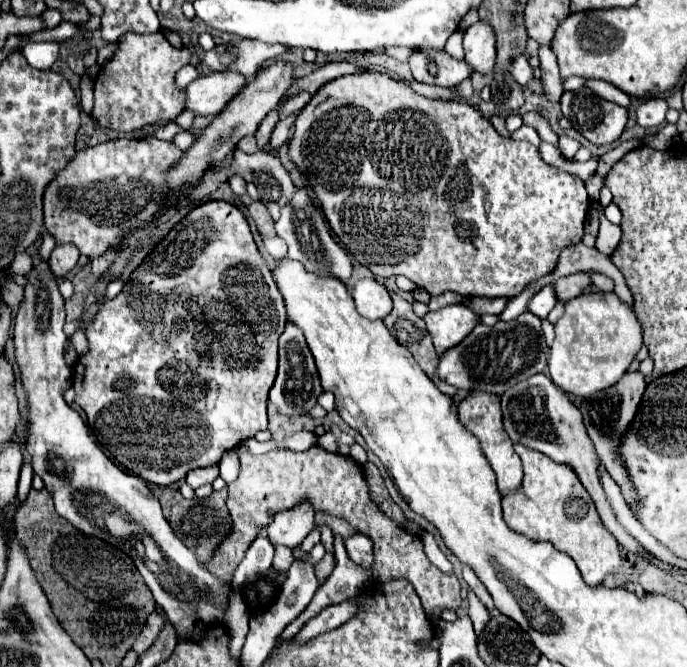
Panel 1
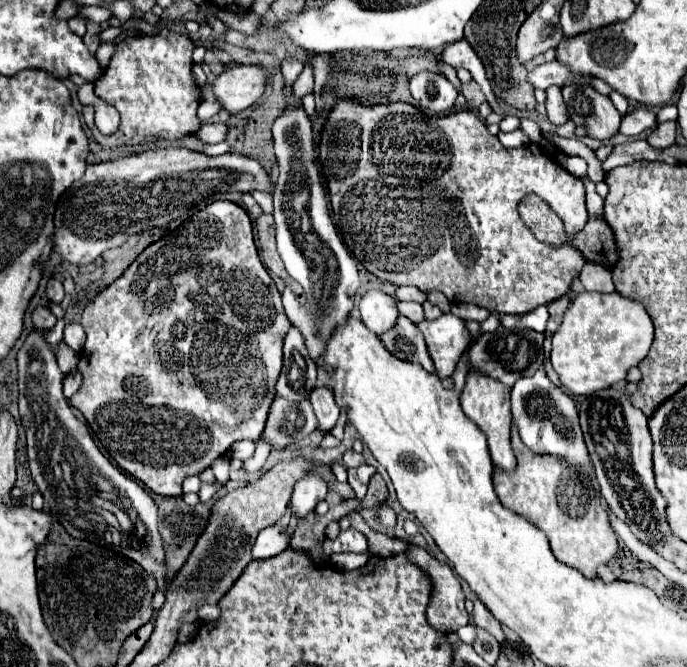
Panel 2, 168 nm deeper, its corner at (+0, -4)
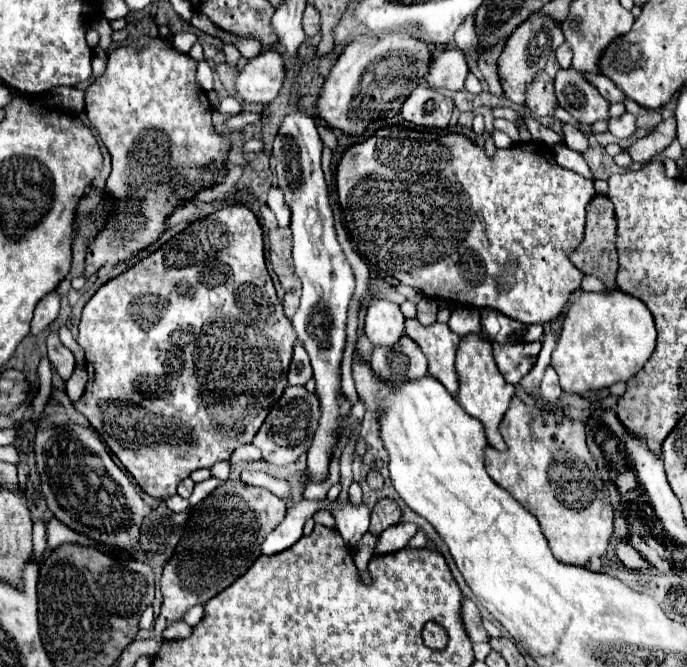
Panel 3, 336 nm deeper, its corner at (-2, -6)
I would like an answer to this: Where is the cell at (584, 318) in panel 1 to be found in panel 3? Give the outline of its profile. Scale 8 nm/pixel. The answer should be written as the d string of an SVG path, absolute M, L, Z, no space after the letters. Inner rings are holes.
M620 290L588 294L568 306L558 344L552 352L552 368L560 376L564 392L586 392L628 382L646 364L656 346L654 318L646 304Z

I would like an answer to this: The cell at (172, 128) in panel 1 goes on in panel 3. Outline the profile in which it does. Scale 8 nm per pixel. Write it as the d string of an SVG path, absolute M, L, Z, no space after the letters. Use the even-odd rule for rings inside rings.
M240 112L236 116L230 116L224 126L230 130L230 132L236 132L236 130L242 130L246 124L250 122L258 122L260 120L260 114L252 114L252 112Z

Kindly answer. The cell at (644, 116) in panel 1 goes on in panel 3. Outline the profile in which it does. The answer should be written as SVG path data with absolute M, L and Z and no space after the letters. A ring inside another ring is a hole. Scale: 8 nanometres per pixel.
M626 112L624 116L620 118L610 118L608 122L608 130L616 136L616 138L630 138L634 132L636 132L636 120L638 120L638 114L630 114Z

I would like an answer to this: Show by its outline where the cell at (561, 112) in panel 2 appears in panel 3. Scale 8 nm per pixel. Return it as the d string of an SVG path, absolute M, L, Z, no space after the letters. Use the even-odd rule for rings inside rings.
M562 124L562 130L564 130L564 144L576 152L584 152L588 148L588 142L586 142L586 136L574 128L572 124Z

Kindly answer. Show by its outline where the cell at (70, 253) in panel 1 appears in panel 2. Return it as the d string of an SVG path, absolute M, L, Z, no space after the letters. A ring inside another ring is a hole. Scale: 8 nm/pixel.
M54 278L48 280L48 284L46 284L46 298L48 298L48 302L54 302L54 304L62 302L64 286L62 286L60 280L54 280Z

